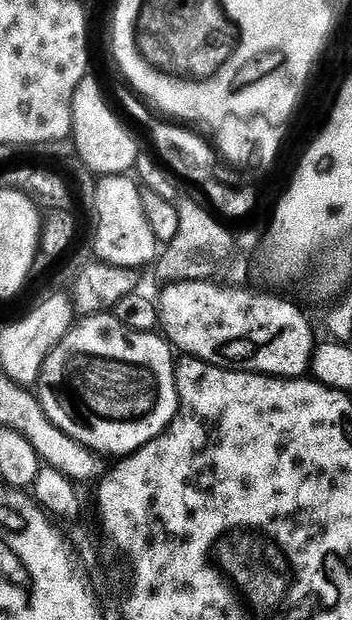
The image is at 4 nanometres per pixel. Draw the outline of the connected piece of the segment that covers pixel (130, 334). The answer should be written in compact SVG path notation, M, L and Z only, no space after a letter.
M111 313L85 317L73 325L68 335L52 349L42 364L40 375L42 384L46 386L46 392L39 398L42 408L54 416L52 423L59 430L97 455L133 454L167 430L180 411L180 397L176 391L176 362L173 361L172 353L173 347L159 333L130 330Z

